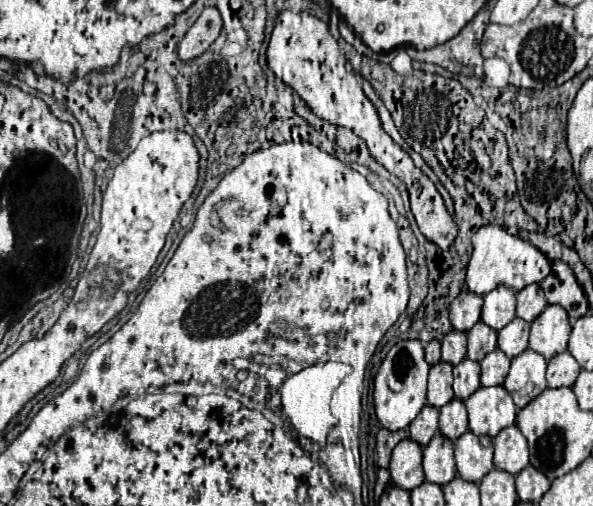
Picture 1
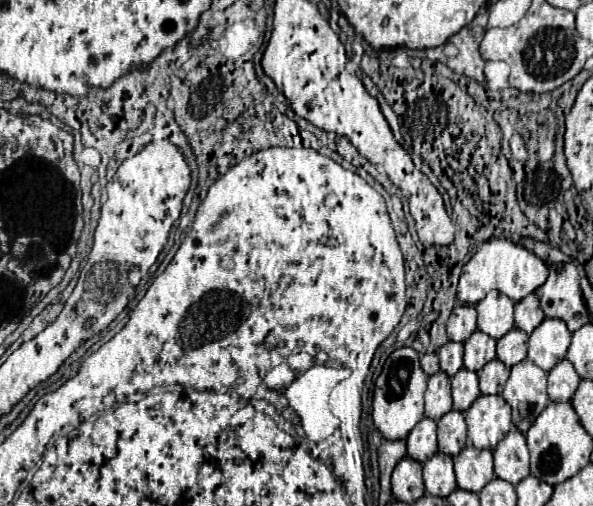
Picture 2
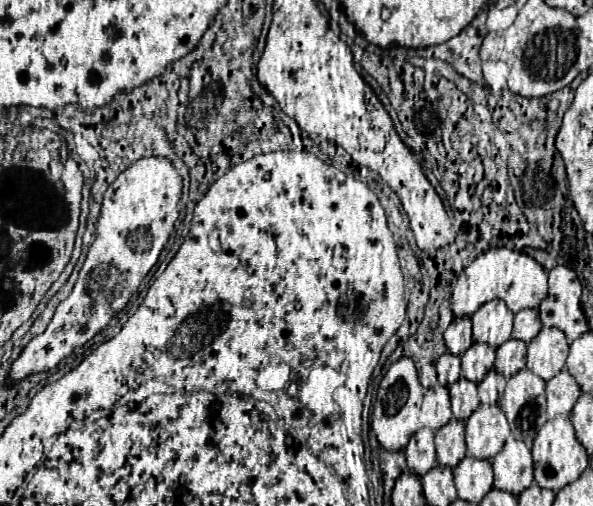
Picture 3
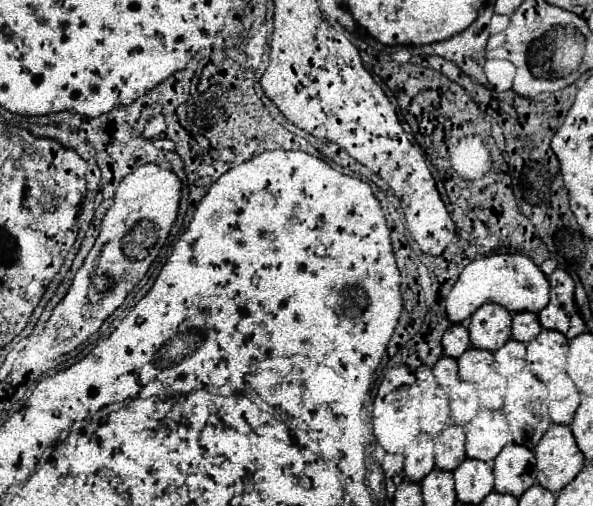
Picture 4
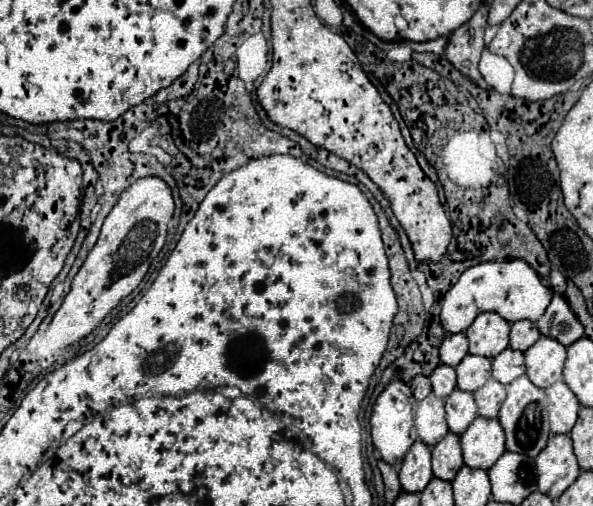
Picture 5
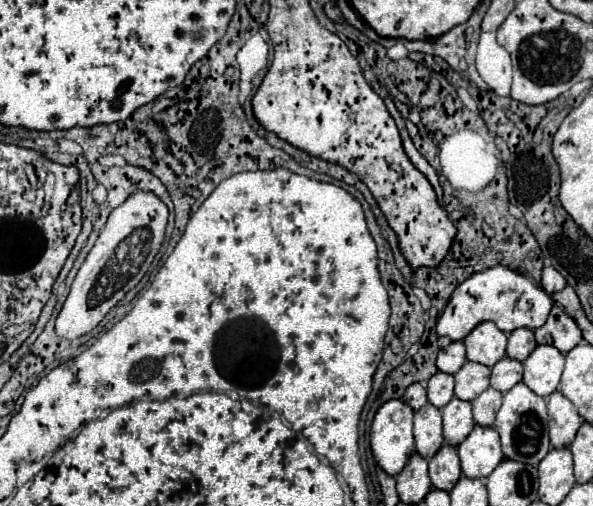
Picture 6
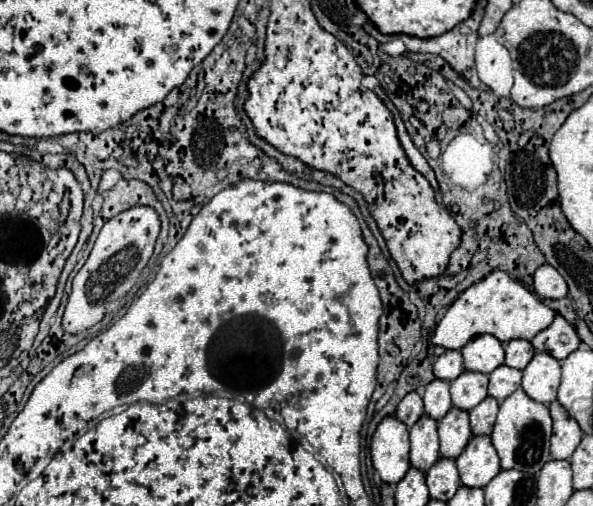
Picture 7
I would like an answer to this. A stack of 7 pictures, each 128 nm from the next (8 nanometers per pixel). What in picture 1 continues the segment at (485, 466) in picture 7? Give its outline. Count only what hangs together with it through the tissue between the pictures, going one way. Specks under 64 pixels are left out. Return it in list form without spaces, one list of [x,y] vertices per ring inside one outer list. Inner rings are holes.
[[[480,386],[472,396],[464,400],[468,408],[468,420],[470,420],[470,430],[476,432],[478,436],[486,434],[494,438],[502,428],[508,428],[516,422],[516,404],[512,402],[510,392],[504,386]]]

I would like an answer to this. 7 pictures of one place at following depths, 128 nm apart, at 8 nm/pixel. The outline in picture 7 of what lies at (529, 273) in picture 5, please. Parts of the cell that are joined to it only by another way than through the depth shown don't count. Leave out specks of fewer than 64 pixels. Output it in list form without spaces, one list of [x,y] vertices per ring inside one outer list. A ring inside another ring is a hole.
[[[494,270],[480,282],[468,286],[452,302],[452,306],[446,310],[444,318],[438,322],[432,334],[432,344],[444,346],[446,350],[460,350],[470,338],[478,334],[492,334],[500,342],[508,342],[512,338],[532,340],[536,332],[542,332],[544,328],[548,328],[548,324],[552,324],[554,314],[556,312],[548,308],[540,296],[524,288],[506,272]]]

